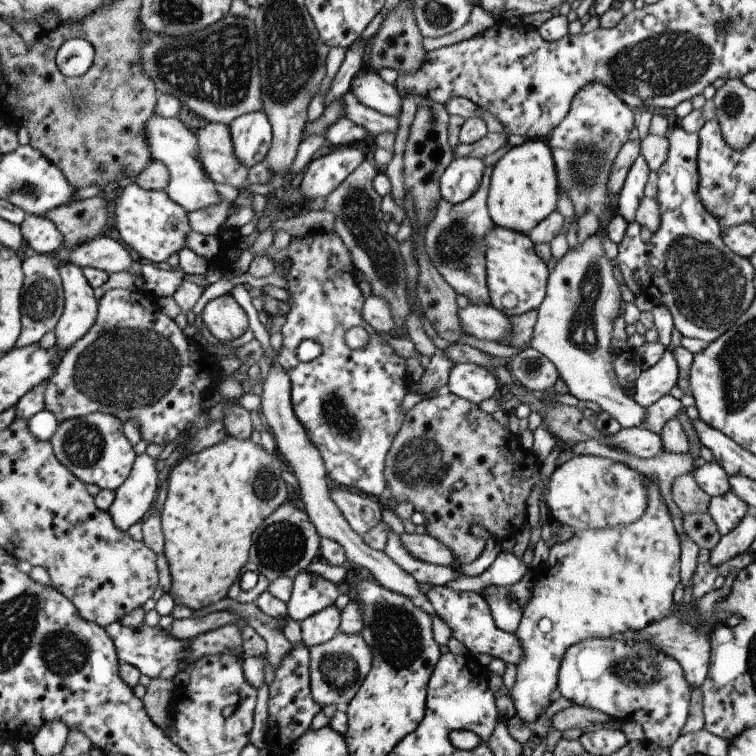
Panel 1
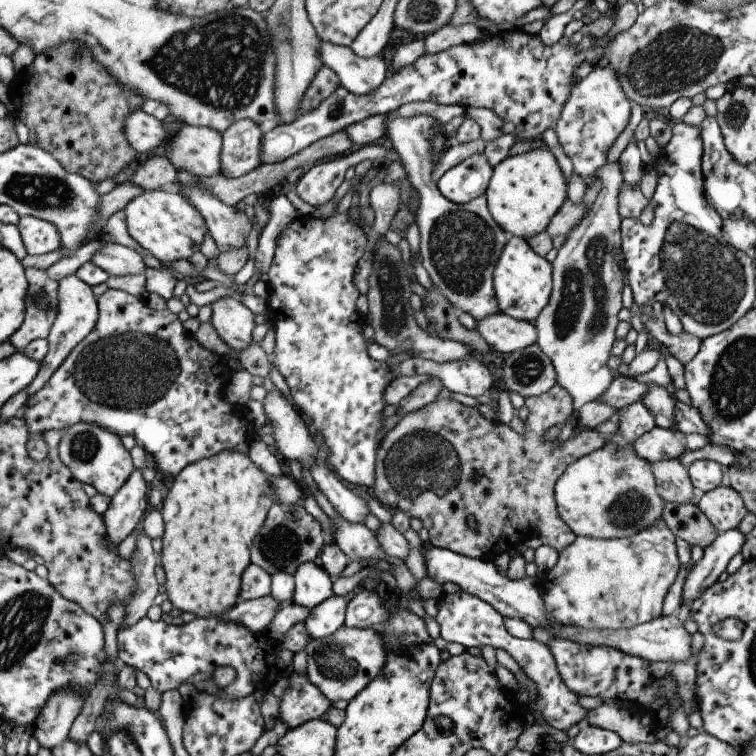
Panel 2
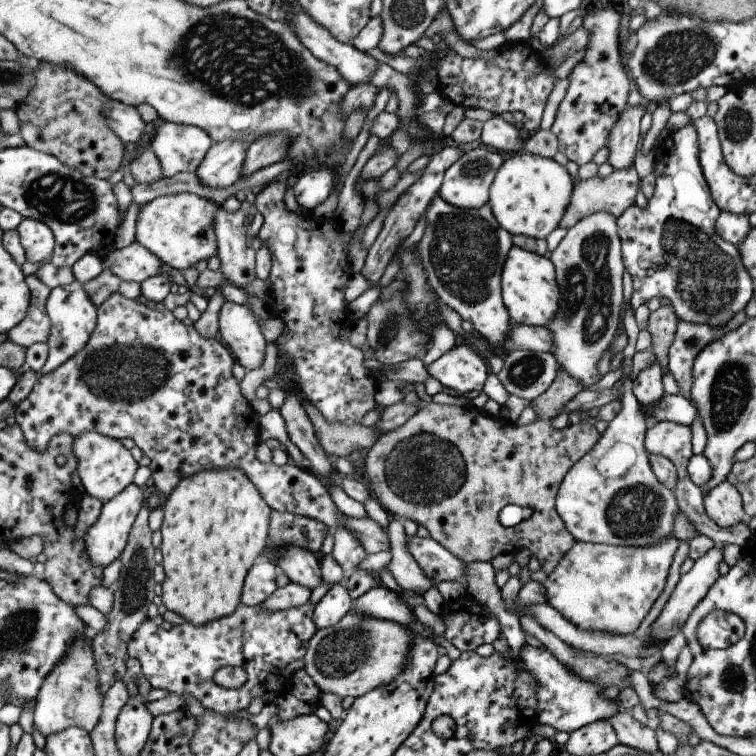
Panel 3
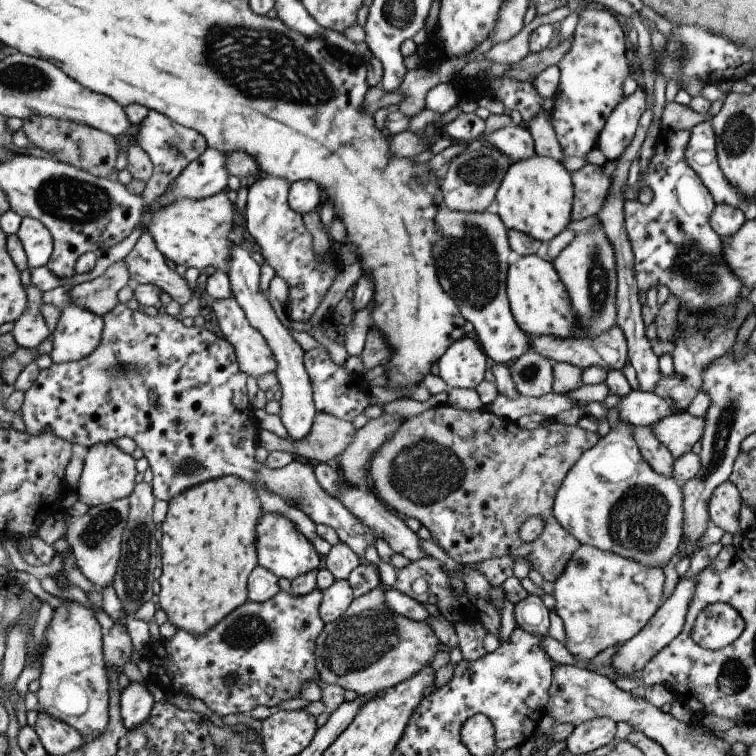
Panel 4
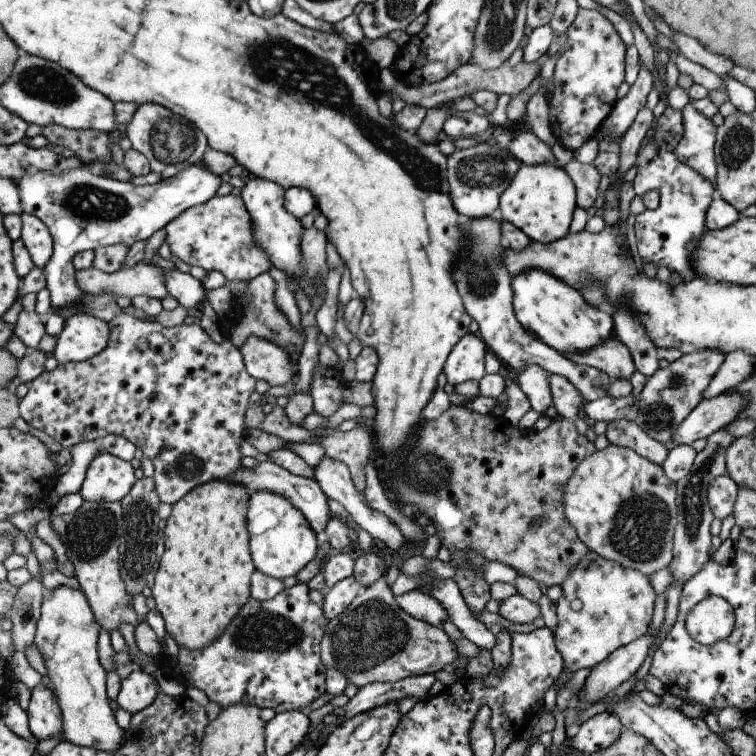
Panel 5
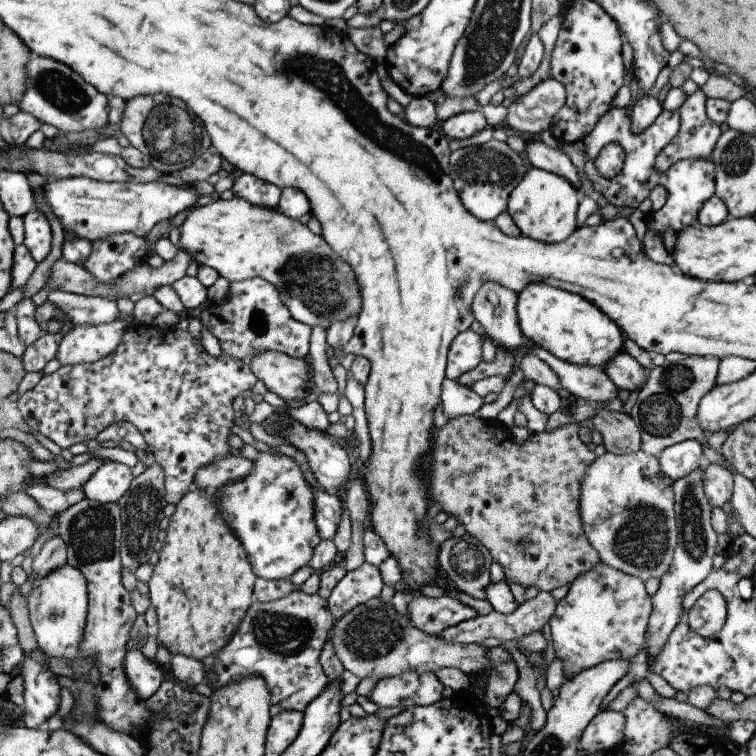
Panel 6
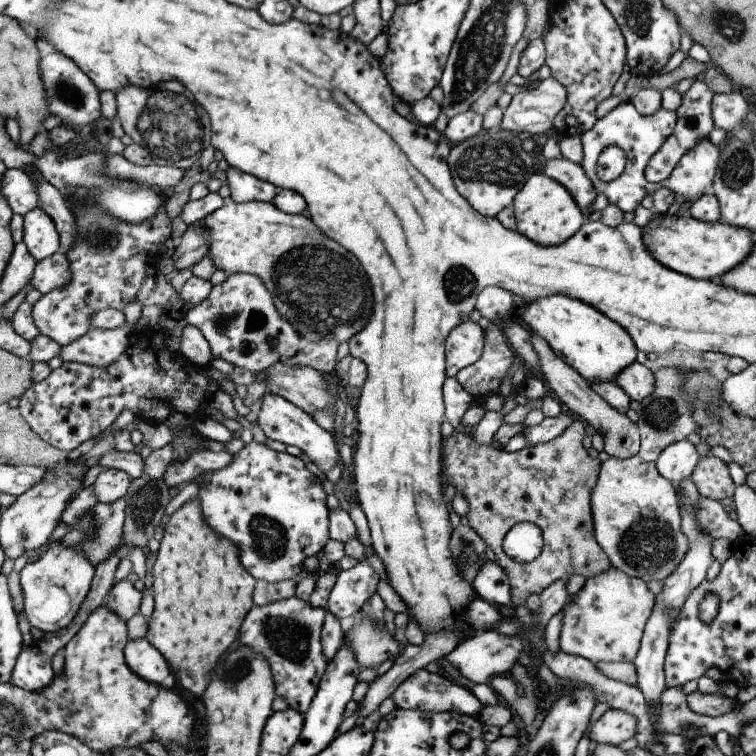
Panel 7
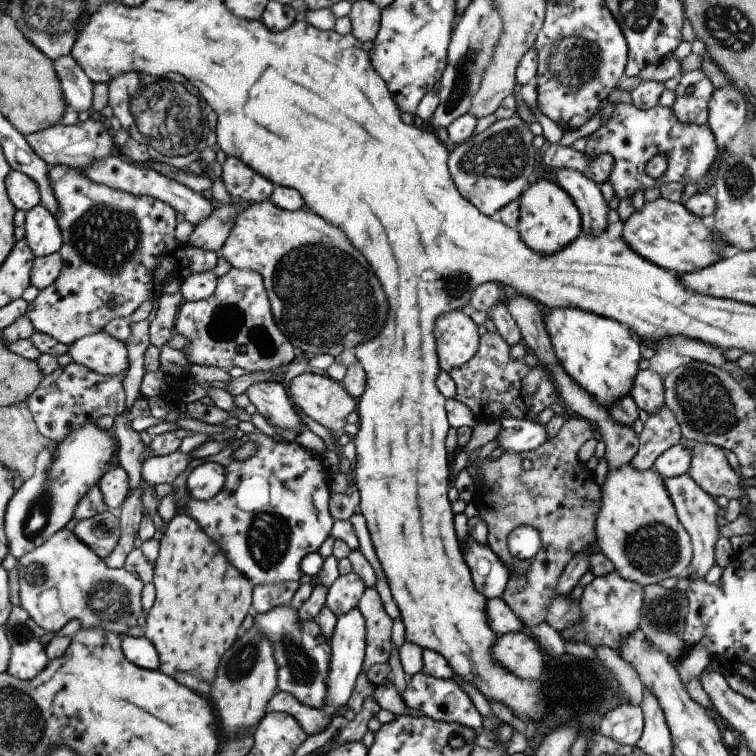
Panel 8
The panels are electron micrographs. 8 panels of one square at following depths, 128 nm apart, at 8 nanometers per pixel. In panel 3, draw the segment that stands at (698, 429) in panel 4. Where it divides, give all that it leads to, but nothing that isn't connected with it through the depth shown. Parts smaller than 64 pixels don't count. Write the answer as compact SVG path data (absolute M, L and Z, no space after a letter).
M671 421L658 422L656 425L650 426L645 435L644 447L648 454L661 455L668 458L674 467L676 468L678 479L675 489L673 490L674 495L677 499L679 511L684 514L685 520L691 525L691 528L700 535L705 535L710 538L714 544L723 546L727 544L737 544L741 548L744 547L747 542L752 538L751 530L747 523L741 523L734 527L718 527L705 512L703 506L703 492L692 483L690 480L687 465L690 458L695 455L692 449L691 439L691 426L685 426L677 424Z

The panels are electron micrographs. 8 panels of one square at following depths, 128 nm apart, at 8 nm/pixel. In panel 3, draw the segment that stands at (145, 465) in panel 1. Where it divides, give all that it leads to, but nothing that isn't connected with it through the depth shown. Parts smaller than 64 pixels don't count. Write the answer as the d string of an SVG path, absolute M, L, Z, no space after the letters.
M133 483L123 492L120 492L120 495L103 504L101 514L96 523L88 528L83 537L84 542L86 542L88 558L94 560L91 562L92 565L105 568L122 555L124 548L126 548L132 526L145 500L145 487L138 487Z

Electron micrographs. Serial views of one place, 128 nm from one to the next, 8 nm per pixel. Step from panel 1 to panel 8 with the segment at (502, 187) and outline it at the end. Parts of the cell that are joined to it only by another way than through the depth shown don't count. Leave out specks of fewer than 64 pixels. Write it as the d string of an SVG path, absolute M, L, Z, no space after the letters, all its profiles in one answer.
M536 180L520 194L519 222L517 230L520 238L538 254L556 254L568 244L572 244L582 234L580 212L572 198L555 182Z

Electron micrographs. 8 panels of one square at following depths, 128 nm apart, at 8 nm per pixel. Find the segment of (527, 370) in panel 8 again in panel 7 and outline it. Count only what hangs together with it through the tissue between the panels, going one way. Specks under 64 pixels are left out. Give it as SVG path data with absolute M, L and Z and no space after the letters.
M490 322L480 360L458 372L455 378L481 405L484 398L499 392L502 380L513 370L516 356L501 332L500 323Z

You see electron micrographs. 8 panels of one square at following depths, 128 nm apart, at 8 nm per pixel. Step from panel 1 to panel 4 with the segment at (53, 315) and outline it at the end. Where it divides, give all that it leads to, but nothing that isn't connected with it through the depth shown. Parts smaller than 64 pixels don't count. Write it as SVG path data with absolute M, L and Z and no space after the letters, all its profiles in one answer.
M34 284L26 288L28 304L26 310L14 321L12 335L16 343L24 349L35 349L50 336L50 328L46 325L46 320L42 316L42 306L44 304L44 292L38 290Z

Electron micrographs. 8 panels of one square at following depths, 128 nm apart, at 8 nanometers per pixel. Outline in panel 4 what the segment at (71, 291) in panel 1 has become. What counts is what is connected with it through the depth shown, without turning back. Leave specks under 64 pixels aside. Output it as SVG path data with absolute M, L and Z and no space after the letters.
M63 285L44 292L43 296L45 304L54 304L54 306L58 306L62 310L58 323L55 324L54 331L52 331L52 352L50 352L49 356L53 363L82 360L82 358L90 356L96 348L99 348L102 330L104 329L102 317L93 314L86 308L82 308L82 306L72 304L70 292L71 288Z

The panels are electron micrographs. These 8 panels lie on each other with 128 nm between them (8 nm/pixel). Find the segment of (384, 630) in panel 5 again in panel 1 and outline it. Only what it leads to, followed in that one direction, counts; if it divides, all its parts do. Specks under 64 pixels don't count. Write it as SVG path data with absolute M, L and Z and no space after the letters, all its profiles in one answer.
M338 632L328 642L307 647L309 650L309 675L311 695L324 708L337 704L344 708L354 698L360 685L370 672L372 653L360 633L346 634Z

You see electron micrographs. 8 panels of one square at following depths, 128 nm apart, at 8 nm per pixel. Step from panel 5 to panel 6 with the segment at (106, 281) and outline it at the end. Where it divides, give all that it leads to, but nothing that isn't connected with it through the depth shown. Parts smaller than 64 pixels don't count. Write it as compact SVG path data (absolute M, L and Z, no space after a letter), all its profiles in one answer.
M178 248L178 254L176 254L172 260L165 261L164 264L158 268L152 268L150 264L142 262L136 264L130 272L126 272L126 274L120 276L117 280L102 284L102 282L96 282L96 278L94 278L84 266L73 264L60 258L60 260L56 260L56 262L52 264L50 276L48 276L45 288L48 288L48 291L60 288L60 290L66 290L66 292L70 292L71 294L106 298L109 301L117 301L122 297L130 298L130 296L134 296L136 292L140 292L144 297L146 295L154 294L154 290L160 288L160 286L170 286L176 282L176 280L183 278L186 275L188 266L190 266L192 262L192 256L190 256L188 252L184 252L184 250Z

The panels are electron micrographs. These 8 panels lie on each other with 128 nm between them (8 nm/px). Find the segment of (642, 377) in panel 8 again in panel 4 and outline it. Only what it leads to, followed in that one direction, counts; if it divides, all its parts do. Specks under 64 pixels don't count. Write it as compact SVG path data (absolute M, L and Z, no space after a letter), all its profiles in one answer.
M614 326L598 336L588 336L588 338L559 338L556 336L530 336L530 348L537 354L548 358L555 363L567 363L577 368L589 368L590 366L600 366L608 370L623 370L628 362L627 358L627 341L624 332Z

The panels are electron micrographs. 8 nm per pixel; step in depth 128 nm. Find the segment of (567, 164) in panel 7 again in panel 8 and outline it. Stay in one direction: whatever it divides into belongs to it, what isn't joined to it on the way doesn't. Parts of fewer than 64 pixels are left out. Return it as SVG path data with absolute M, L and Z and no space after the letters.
M560 168L556 183L572 198L582 220L582 232L598 236L608 229L608 211L611 210L596 182L582 172Z

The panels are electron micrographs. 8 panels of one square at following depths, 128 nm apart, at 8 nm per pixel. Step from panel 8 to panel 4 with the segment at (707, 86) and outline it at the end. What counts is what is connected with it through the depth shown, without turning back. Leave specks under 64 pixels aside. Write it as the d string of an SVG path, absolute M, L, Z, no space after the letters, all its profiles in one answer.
M704 121L690 130L686 160L712 194L715 204L730 204L734 208L745 209L748 198L738 188L732 188L732 184L728 184L718 163L716 148L712 122Z

